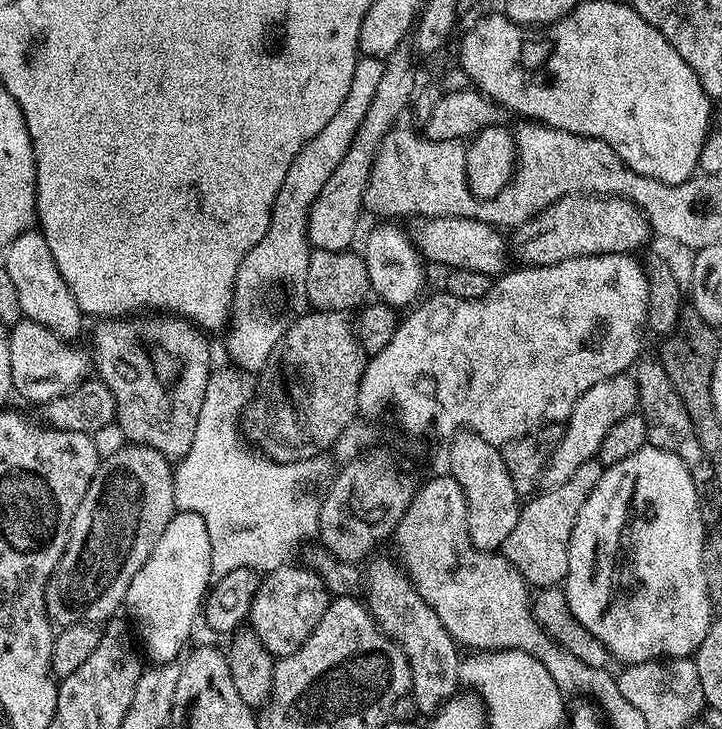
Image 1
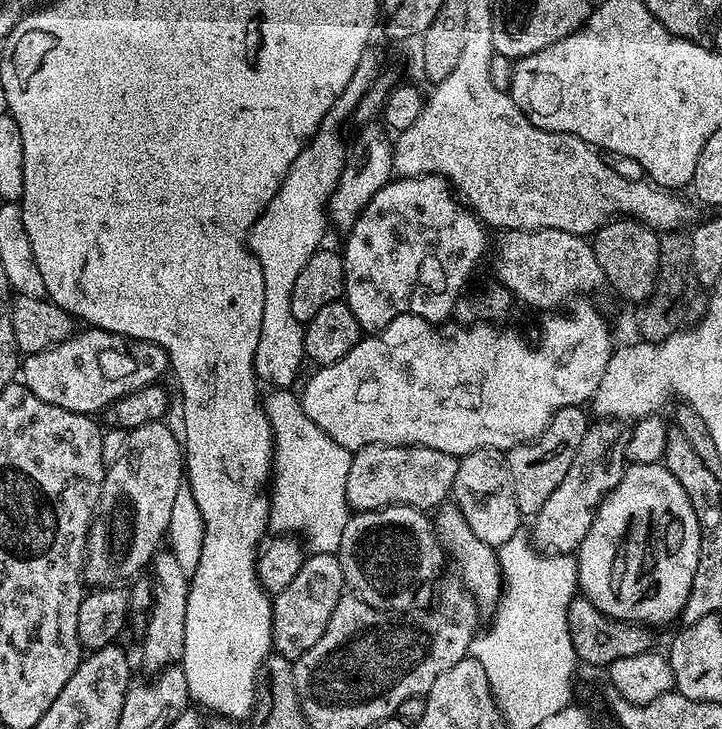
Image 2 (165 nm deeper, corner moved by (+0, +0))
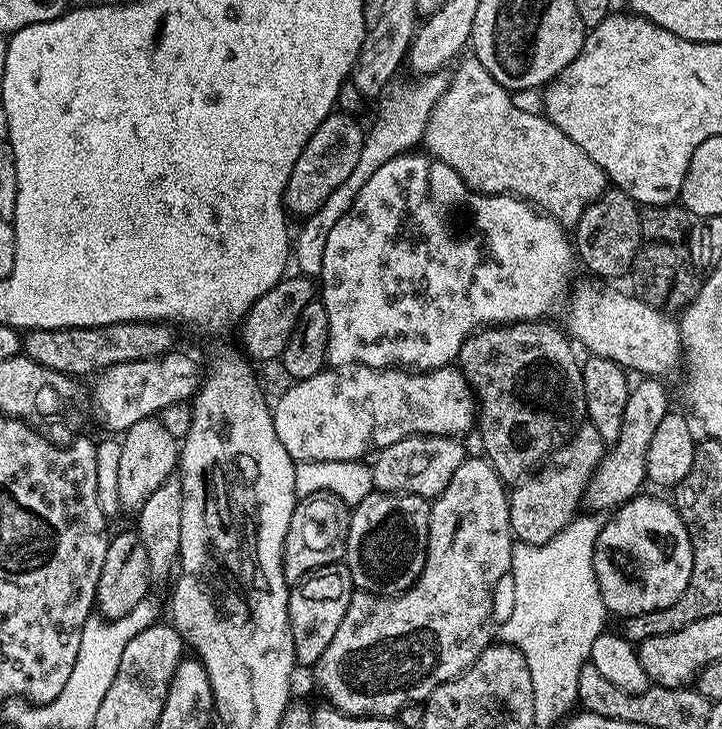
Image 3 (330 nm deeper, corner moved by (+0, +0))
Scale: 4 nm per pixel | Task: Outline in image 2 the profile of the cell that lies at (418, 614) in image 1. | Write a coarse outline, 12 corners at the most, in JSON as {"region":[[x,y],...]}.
{"region":[[409,504],[349,515],[338,557],[364,604],[416,614],[446,553]]}

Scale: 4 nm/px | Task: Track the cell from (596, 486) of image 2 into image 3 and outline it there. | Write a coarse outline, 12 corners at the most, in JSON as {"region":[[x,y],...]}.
{"region":[[656,378],[630,387],[621,432],[584,491],[607,513],[641,495],[646,450],[670,410]]}

